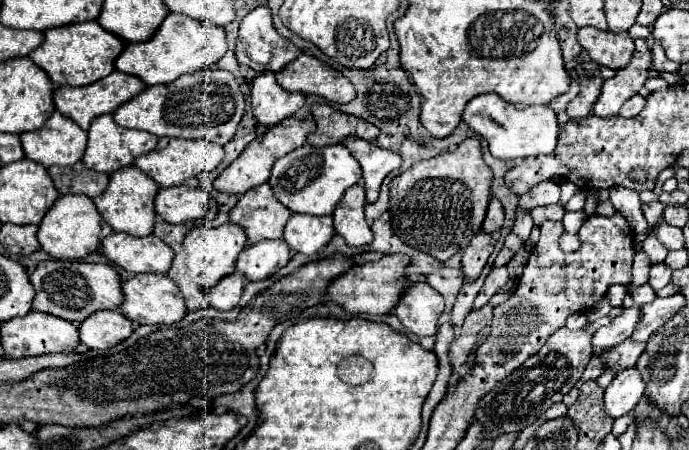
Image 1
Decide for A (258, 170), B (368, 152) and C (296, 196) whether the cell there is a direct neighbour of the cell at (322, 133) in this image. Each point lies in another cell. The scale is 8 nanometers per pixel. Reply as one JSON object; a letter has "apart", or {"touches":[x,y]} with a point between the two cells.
{"A":{"touches":[315,127]},"B":{"touches":[359,137]},"C":{"touches":[323,145]}}

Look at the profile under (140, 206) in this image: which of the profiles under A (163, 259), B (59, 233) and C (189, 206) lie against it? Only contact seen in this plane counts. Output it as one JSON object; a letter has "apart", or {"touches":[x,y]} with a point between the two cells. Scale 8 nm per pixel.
{"A":{"touches":[132,235]},"B":{"touches":[97,209]},"C":{"touches":[153,203]}}

